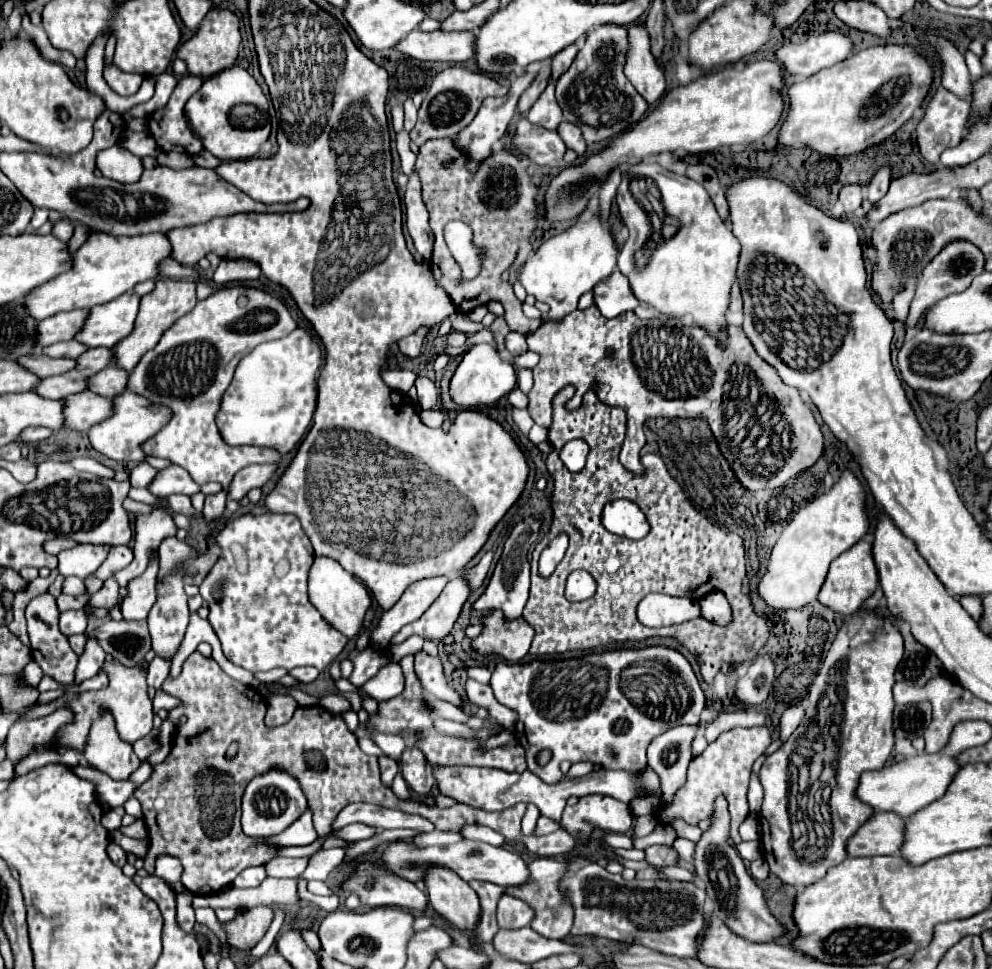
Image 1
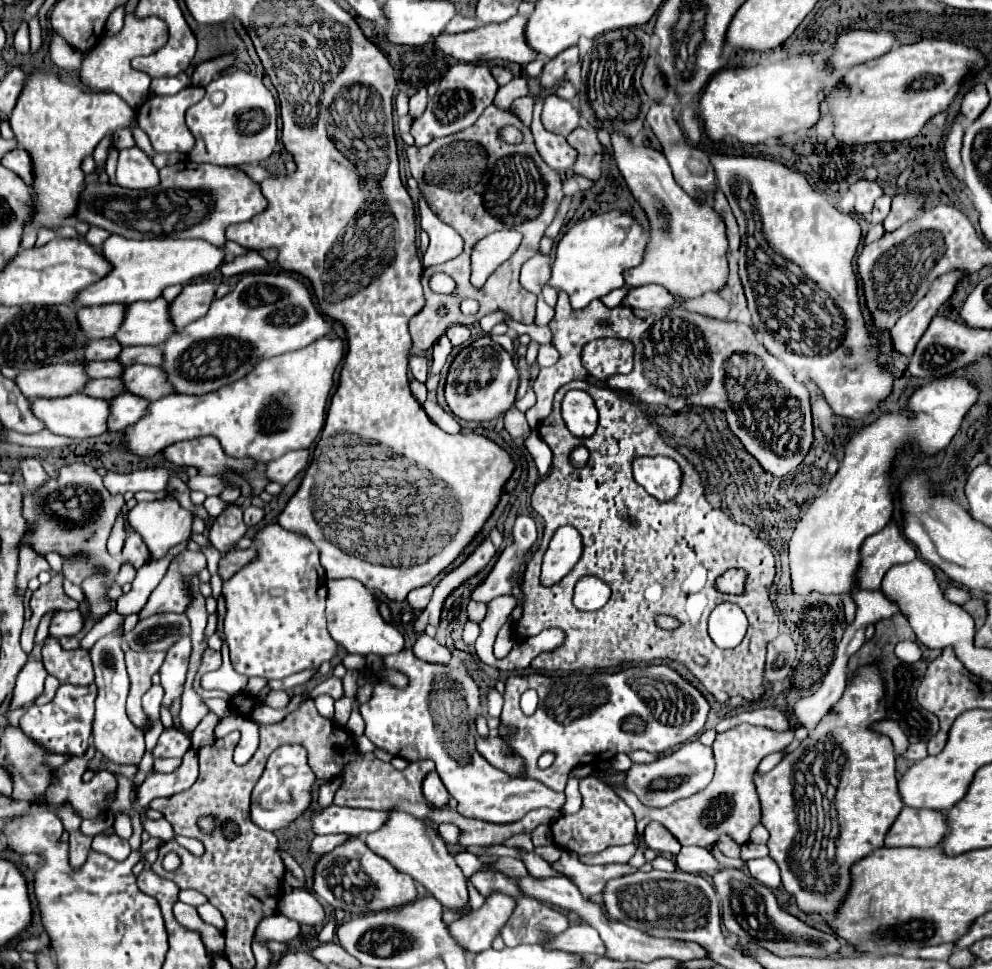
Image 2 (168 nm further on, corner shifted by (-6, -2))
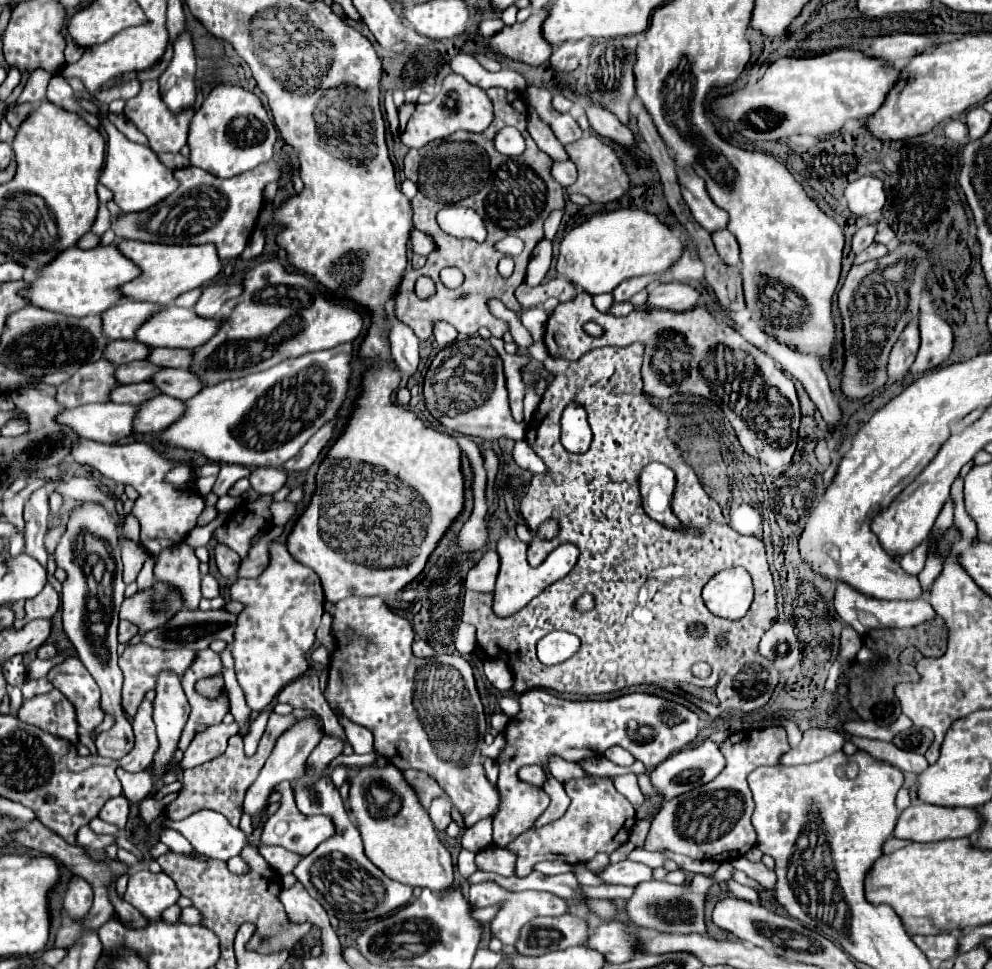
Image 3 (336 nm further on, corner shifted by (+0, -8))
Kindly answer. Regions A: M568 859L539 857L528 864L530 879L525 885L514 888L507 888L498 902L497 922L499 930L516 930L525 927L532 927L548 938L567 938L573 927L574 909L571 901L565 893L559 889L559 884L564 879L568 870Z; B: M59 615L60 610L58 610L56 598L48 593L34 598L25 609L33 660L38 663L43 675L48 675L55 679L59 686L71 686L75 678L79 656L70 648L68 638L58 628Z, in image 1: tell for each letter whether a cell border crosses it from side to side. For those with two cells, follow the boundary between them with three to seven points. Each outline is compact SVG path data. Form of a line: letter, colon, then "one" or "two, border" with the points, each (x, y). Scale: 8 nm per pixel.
A: two, border (507, 894), (521, 897), (534, 909), (535, 915), (529, 926)
B: one

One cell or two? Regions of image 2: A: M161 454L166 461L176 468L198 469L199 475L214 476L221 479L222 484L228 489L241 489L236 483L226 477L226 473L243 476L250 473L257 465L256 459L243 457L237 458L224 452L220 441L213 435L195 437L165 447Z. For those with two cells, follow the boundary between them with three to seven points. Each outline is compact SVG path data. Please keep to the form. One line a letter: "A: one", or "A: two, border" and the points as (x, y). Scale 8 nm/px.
A: one

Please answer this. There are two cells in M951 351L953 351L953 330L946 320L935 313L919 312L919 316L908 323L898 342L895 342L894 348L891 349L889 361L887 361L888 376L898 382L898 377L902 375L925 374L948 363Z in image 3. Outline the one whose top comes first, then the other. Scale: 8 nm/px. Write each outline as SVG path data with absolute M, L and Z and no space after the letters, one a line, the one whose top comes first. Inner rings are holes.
M919 312L917 319L920 344L909 369L912 376L913 373L916 373L914 376L925 374L948 363L953 351L953 330L946 320L935 313L925 312Z
M912 319L906 329L895 342L894 348L891 349L889 361L887 361L887 372L890 379L898 382L898 377L910 375L912 363L918 354L920 344L918 319Z

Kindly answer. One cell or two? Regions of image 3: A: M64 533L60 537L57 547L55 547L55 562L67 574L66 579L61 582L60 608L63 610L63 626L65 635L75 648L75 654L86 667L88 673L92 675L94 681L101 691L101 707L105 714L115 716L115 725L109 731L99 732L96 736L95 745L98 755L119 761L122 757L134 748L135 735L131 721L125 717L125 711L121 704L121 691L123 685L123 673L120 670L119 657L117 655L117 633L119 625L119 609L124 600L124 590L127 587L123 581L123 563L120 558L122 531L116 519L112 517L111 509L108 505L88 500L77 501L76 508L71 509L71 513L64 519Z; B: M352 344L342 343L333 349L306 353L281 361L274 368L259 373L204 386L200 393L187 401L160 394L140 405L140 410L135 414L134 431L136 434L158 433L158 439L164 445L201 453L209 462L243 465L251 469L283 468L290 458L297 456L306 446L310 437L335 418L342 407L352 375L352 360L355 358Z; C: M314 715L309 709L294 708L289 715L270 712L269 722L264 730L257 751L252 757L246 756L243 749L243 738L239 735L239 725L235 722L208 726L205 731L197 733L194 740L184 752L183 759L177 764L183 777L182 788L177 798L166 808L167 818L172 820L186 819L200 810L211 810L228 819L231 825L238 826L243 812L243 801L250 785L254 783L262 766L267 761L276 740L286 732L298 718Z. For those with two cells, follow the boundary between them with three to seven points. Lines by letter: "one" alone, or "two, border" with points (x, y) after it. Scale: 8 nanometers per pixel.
A: one
B: two, border (186, 401), (183, 415), (159, 434)
C: two, border (238, 734), (236, 733), (228, 739), (225, 751), (221, 754), (180, 771)

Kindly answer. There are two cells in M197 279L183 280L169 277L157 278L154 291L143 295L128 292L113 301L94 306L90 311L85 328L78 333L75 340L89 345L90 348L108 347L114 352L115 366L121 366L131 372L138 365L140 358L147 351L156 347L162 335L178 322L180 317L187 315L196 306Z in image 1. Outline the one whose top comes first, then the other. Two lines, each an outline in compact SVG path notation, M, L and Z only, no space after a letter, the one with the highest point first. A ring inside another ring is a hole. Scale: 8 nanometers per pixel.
M169 277L157 278L154 281L154 291L143 295L137 321L135 322L134 332L129 337L122 340L121 344L112 346L114 352L115 366L121 366L124 370L131 372L138 365L140 358L143 357L147 351L156 347L162 335L169 331L178 322L180 317L187 315L196 306L196 286L197 279L183 280L183 279L170 279Z
M128 292L113 301L94 306L85 328L82 328L75 340L90 348L112 348L121 344L122 340L134 332L140 304L140 295Z

